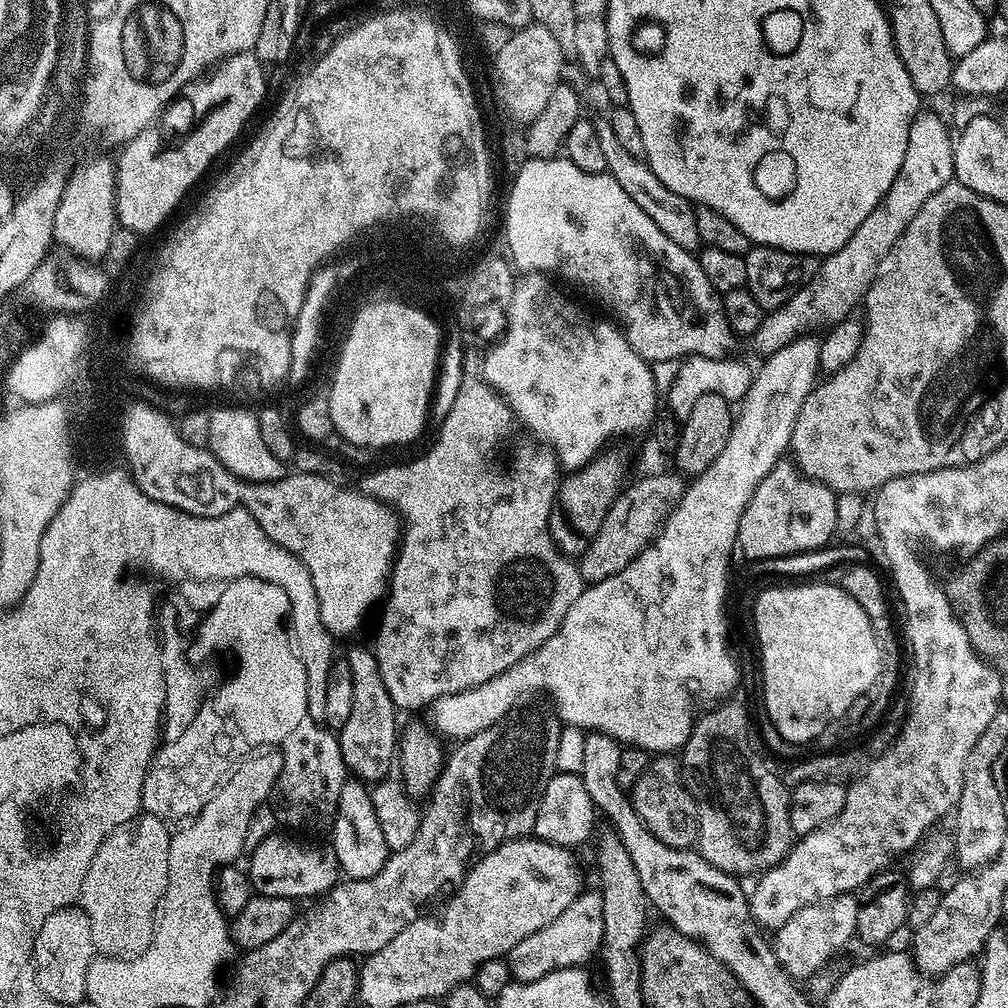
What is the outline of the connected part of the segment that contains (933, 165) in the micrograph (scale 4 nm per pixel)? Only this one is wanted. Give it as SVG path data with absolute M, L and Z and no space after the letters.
M917 111L906 142L906 158L902 158L898 178L890 182L890 190L886 190L882 202L874 206L870 214L866 214L866 222L862 222L862 226L850 234L850 242L846 242L846 246L837 252L823 257L816 273L783 306L767 313L762 326L758 326L758 330L750 337L753 350L760 352L761 357L782 350L782 346L797 336L815 333L815 328L828 330L841 320L849 319L855 313L852 312L855 308L857 311L872 285L880 263L888 257L898 238L902 238L906 226L914 222L914 214L922 210L930 194L938 194L942 186L953 183L954 136L948 130L950 128L945 117L943 120L936 112Z

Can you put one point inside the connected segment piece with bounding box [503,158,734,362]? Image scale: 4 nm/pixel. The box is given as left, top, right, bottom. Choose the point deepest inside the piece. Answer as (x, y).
(582, 226)

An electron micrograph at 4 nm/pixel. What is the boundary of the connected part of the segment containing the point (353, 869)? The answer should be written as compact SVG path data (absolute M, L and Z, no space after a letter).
M355 778L344 781L342 794L338 794L338 810L330 825L331 832L330 846L338 858L341 873L347 879L374 878L374 874L382 870L390 850L386 846L386 837L382 835L382 826L378 826L378 818L374 815L372 793L365 781Z

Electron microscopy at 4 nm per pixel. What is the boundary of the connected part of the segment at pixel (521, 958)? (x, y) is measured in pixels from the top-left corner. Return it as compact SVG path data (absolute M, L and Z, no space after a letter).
M584 890L550 926L542 926L542 930L530 934L530 938L522 938L522 942L512 948L506 957L508 969L512 971L513 981L532 982L559 968L587 965L587 960L599 953L601 942L602 898L599 891Z

